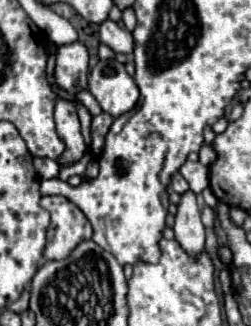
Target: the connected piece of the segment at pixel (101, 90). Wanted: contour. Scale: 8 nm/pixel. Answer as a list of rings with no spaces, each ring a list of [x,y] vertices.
[[[116,59],[96,63],[88,79],[88,91],[96,97],[102,111],[112,117],[132,111],[140,97],[138,85]]]

